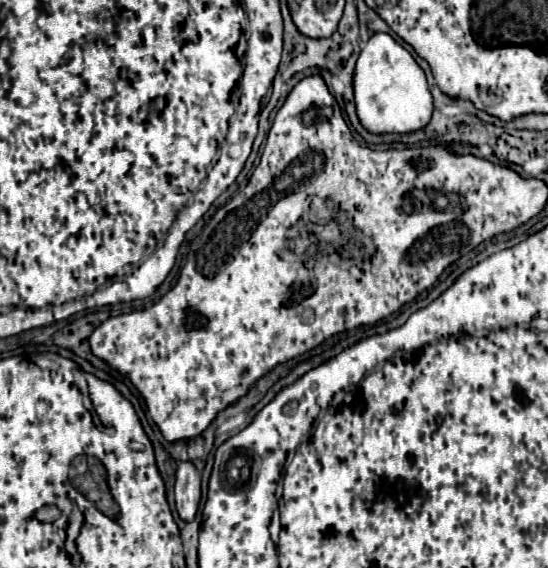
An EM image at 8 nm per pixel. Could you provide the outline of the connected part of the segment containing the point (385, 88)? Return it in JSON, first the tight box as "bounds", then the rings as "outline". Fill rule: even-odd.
{"bounds":[353,33,433,133],"outline":[[[375,33],[361,49],[353,73],[353,93],[359,123],[369,133],[413,133],[431,121],[433,97],[425,73],[413,55],[387,33]]]}

